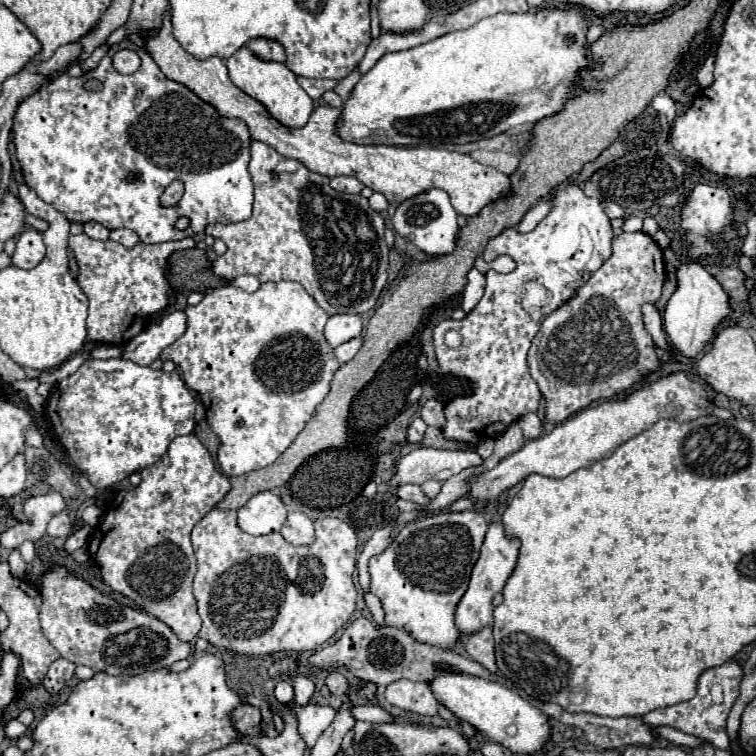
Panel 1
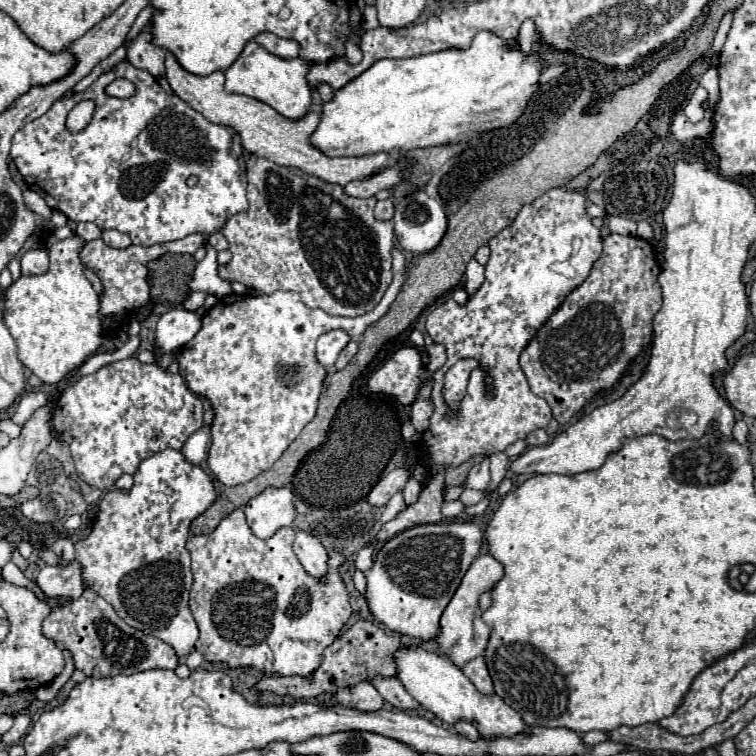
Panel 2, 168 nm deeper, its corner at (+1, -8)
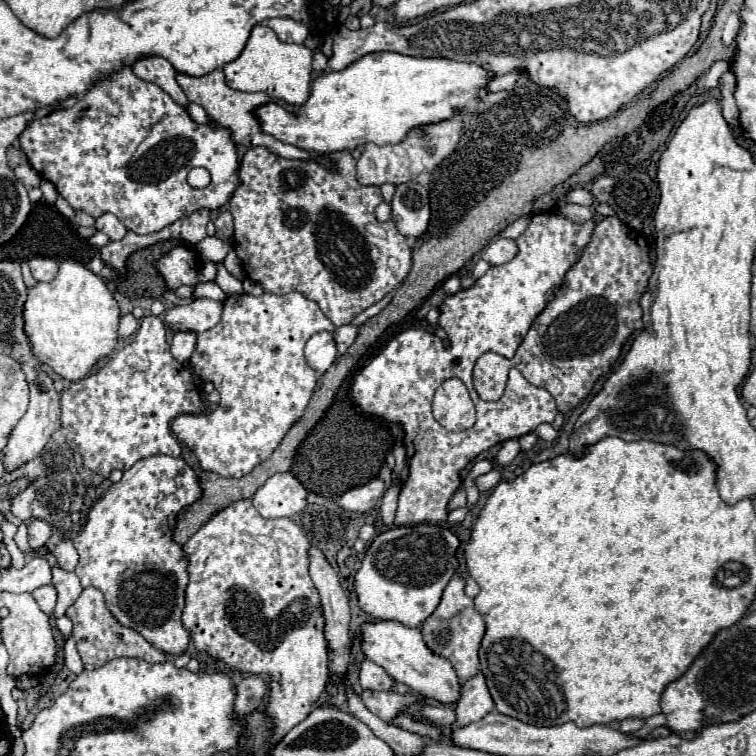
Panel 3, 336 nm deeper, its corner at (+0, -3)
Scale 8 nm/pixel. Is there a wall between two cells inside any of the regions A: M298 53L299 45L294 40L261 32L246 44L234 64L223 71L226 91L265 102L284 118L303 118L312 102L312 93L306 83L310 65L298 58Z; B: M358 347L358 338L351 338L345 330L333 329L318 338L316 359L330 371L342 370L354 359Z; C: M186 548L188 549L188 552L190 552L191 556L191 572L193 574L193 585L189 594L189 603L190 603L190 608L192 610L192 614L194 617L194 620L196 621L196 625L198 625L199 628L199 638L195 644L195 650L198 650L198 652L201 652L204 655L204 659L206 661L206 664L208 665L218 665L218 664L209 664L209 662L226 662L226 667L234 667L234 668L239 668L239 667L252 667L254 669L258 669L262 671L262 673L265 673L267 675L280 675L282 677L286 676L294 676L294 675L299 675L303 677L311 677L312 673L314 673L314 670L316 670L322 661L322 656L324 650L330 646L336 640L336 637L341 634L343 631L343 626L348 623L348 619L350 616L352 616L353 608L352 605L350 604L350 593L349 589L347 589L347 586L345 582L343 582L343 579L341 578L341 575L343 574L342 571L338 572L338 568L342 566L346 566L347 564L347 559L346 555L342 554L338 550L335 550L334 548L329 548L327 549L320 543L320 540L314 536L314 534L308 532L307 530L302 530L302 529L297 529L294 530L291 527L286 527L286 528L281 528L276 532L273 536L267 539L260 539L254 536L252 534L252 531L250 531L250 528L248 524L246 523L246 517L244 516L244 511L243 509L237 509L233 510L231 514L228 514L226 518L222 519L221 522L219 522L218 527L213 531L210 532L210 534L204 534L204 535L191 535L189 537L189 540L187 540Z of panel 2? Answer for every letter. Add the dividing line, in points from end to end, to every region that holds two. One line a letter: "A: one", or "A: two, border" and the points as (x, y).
A: two, border (253, 38), (266, 50), (279, 57), (296, 57)
B: two, border (351, 338), (339, 352), (333, 363), (333, 369)
C: two, border (293, 532), (292, 551), (302, 568), (312, 576), (320, 578), (325, 574), (327, 549)

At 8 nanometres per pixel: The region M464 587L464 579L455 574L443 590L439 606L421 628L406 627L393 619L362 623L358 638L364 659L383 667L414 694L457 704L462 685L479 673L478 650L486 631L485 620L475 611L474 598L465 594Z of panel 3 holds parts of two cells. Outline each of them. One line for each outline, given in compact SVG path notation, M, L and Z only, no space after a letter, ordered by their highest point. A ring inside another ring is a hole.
M455 574L443 590L439 606L429 615L420 630L429 650L438 657L447 659L457 674L460 686L472 679L480 669L478 650L485 635L485 620L474 607L474 598L465 594L465 581Z
M376 619L361 624L358 638L364 659L383 667L394 681L404 683L414 694L457 704L461 693L457 674L447 659L434 655L428 649L420 628L406 627L393 619Z

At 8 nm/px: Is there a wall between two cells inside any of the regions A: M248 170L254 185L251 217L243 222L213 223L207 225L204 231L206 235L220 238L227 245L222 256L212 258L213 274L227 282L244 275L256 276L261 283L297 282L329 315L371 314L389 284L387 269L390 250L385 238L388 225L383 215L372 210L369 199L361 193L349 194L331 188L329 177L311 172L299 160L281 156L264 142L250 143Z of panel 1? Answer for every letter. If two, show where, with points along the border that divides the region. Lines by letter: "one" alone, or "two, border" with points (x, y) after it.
A: one

